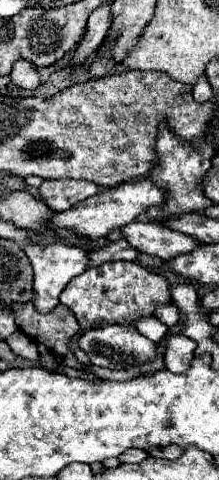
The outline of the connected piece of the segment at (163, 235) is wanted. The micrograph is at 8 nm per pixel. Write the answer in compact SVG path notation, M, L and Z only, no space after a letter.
M142 220L130 222L126 224L126 228L122 228L122 236L138 252L158 256L164 262L182 254L190 254L194 248L200 246L200 242L194 240L194 236L174 232L160 222L142 222Z

